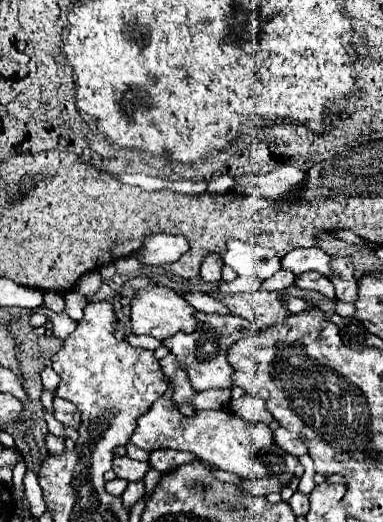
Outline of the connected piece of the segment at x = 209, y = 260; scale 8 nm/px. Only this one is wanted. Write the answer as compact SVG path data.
M218 255L206 257L204 263L202 263L202 269L200 269L200 279L202 279L204 283L216 283L216 281L220 281L222 267L224 267L222 257L218 257Z

